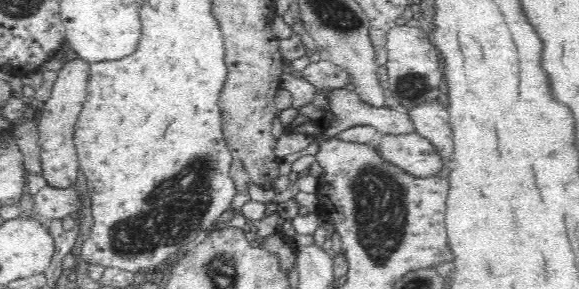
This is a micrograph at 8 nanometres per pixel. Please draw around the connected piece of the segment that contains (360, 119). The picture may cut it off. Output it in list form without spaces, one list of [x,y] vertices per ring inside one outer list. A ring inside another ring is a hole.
[[[352,87],[335,89],[330,94],[333,121],[323,134],[335,137],[336,133],[354,125],[371,125],[382,134],[399,135],[415,132],[410,117],[395,108],[373,106],[363,101]]]

